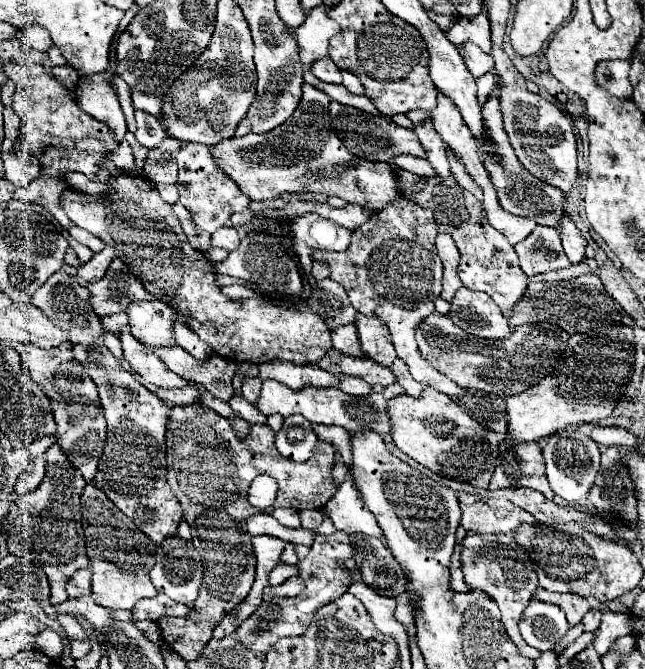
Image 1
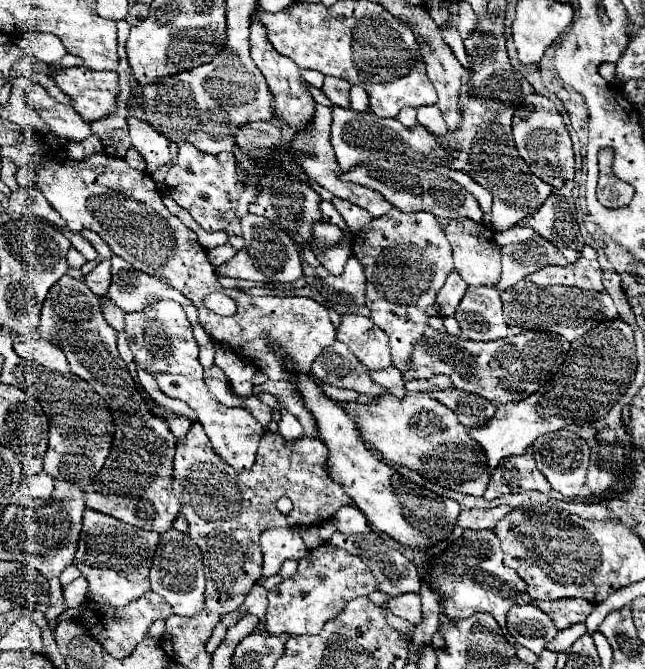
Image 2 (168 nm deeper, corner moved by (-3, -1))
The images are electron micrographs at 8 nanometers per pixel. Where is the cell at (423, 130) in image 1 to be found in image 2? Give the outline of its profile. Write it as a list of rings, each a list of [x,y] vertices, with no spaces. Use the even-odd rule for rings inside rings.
[[[437,105],[419,107],[419,109],[417,109],[417,121],[419,121],[419,125],[423,125],[429,133],[433,133],[433,137],[443,137],[443,135],[447,133],[445,121],[443,121],[441,111],[437,109]]]

